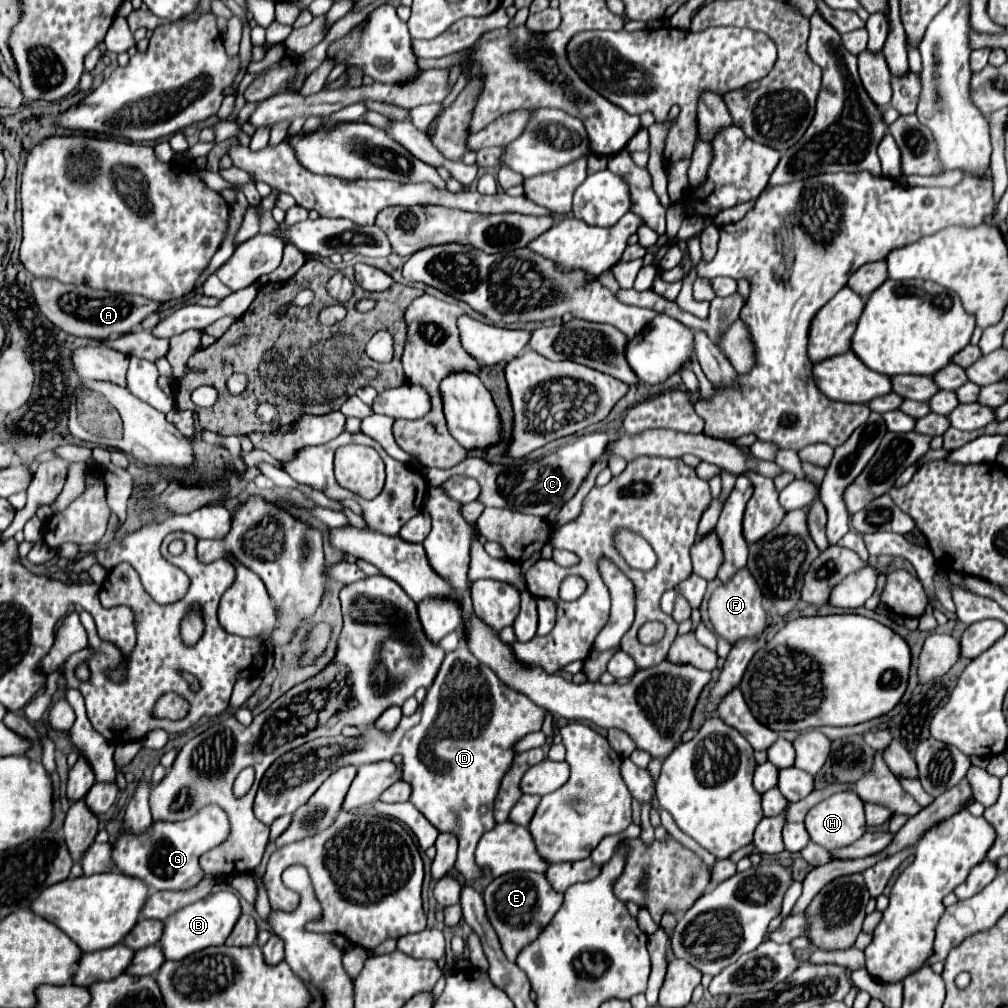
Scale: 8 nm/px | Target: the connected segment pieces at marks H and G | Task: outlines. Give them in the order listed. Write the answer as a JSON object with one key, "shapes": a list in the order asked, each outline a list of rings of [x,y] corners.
{"shapes":[[[[853,791],[835,793],[835,795],[827,797],[825,801],[817,803],[815,807],[809,809],[809,813],[805,817],[805,827],[809,831],[811,841],[815,841],[817,845],[825,847],[827,851],[833,851],[833,849],[839,849],[839,847],[847,847],[847,845],[855,843],[867,831],[863,801]]],[[[211,803],[181,823],[153,823],[153,827],[149,827],[143,835],[127,835],[123,831],[113,847],[113,859],[121,873],[141,879],[149,889],[187,891],[203,879],[199,857],[205,851],[225,843],[229,833],[231,825],[227,813],[219,805]]]]}

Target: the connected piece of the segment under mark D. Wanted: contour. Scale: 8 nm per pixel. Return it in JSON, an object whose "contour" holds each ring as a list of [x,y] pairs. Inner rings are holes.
{"contour":[[[459,645],[455,651],[447,653],[439,675],[435,677],[433,687],[429,687],[427,697],[423,705],[419,705],[417,713],[411,717],[403,717],[399,727],[391,735],[379,731],[377,727],[369,727],[361,729],[363,735],[355,739],[343,735],[321,737],[281,755],[261,779],[259,791],[255,795],[253,813],[261,823],[271,825],[277,817],[293,815],[303,803],[307,803],[307,799],[319,789],[319,783],[323,783],[335,769],[345,765],[359,767],[361,763],[371,763],[371,755],[403,755],[403,781],[411,785],[409,801],[419,807],[419,811],[433,827],[437,827],[439,831],[453,831],[459,837],[459,855],[455,869],[465,879],[477,879],[481,871],[475,863],[473,853],[481,835],[495,827],[493,801],[497,797],[499,783],[515,757],[513,743],[517,743],[527,733],[539,731],[545,713],[547,711],[543,711],[543,707],[531,703],[531,699],[527,699],[523,693],[509,689],[487,665],[479,663],[479,659],[475,659],[475,655],[469,653],[465,645]]]}

